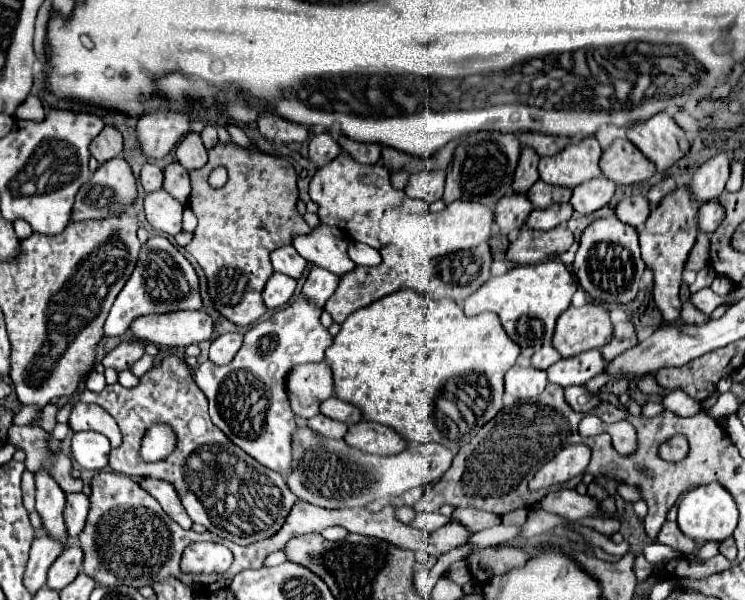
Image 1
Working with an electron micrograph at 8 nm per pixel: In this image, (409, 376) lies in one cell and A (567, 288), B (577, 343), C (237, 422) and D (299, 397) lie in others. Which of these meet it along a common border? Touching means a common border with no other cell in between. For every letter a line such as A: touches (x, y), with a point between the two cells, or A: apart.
A: touches (499, 320)
B: apart
C: touches (326, 348)
D: touches (331, 375)

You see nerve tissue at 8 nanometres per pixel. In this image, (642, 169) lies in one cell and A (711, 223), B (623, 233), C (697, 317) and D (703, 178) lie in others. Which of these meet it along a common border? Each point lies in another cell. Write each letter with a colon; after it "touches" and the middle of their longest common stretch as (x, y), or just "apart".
A: apart
B: apart
C: apart
D: apart

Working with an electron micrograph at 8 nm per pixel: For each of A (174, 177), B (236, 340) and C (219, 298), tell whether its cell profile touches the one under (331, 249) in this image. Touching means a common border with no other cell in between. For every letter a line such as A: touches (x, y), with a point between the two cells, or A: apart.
A: apart
B: apart
C: touches (301, 234)

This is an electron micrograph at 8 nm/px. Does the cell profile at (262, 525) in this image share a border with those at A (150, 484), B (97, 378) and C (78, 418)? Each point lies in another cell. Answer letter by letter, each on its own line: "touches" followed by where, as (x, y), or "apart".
A: touches (176, 491)
B: touches (95, 391)
C: touches (108, 413)

